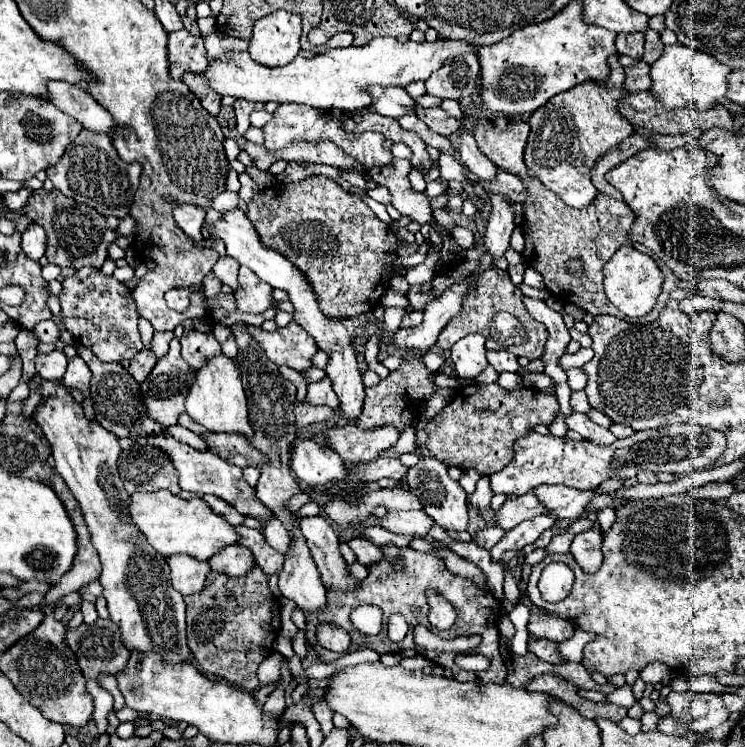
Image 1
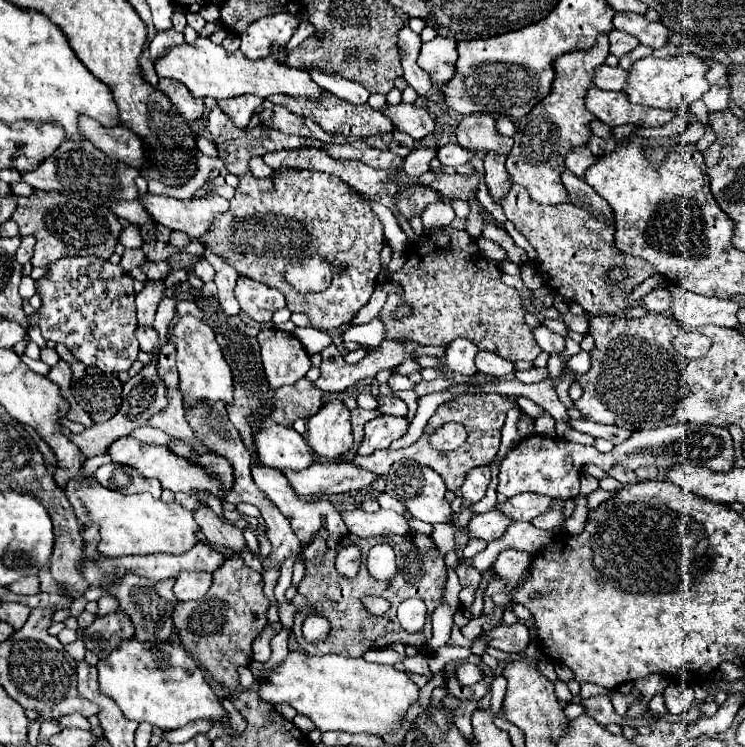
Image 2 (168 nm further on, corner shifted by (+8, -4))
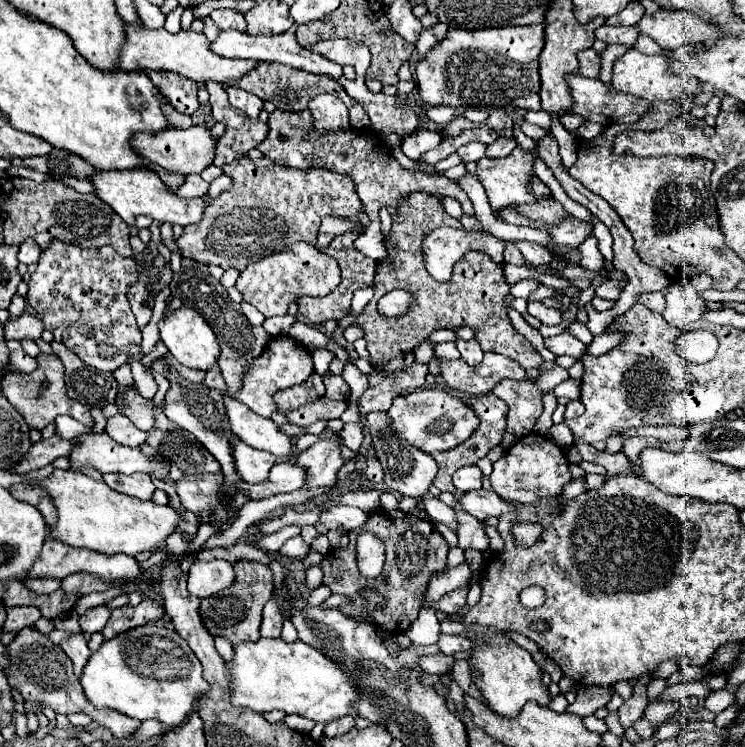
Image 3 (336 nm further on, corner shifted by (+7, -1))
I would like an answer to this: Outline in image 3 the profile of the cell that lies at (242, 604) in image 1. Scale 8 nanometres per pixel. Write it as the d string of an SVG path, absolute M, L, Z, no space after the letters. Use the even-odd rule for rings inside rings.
M240 560L234 564L236 582L230 590L220 592L218 596L204 598L200 606L200 614L204 626L212 636L224 636L230 642L254 642L260 638L260 622L262 622L262 608L272 598L272 572L266 564L254 560Z

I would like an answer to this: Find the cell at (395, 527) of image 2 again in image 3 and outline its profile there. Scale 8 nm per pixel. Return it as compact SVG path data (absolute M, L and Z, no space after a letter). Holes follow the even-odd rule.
M334 506L322 512L320 522L326 530L356 530L368 520L368 514L352 506Z

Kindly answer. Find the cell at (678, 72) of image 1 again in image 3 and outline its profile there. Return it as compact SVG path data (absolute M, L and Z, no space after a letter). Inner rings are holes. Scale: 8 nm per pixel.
M630 48L630 50L626 50L626 54L622 58L618 58L614 62L612 86L618 88L620 92L628 92L638 98L646 98L648 102L674 100L686 92L696 92L696 94L700 92L702 84L694 76L682 76L682 74L668 72L668 64L670 62L664 56L648 56L648 54L642 54L638 48Z

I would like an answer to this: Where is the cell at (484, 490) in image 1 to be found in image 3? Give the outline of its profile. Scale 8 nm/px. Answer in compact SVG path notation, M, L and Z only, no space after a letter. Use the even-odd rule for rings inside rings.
M462 466L454 472L452 482L458 492L468 492L482 488L482 470L478 466Z

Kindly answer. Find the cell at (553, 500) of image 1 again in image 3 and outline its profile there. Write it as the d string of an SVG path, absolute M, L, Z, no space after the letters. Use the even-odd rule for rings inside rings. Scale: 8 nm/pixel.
M470 490L460 496L460 506L464 512L476 516L478 520L486 520L488 516L502 516L502 512L514 512L510 504L498 498L492 490Z

